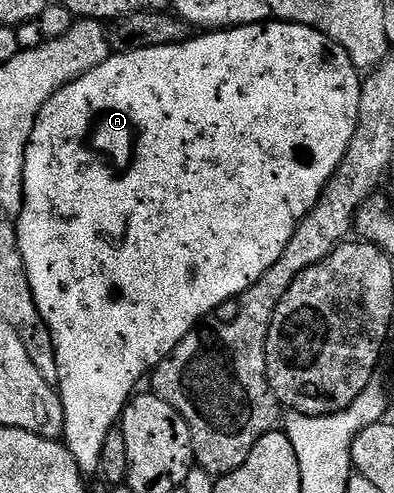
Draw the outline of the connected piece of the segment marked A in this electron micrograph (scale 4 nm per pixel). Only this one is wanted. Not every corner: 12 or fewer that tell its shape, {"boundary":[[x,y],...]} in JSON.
{"boundary":[[271,18],[114,53],[27,143],[80,472],[285,254],[360,69]]}

